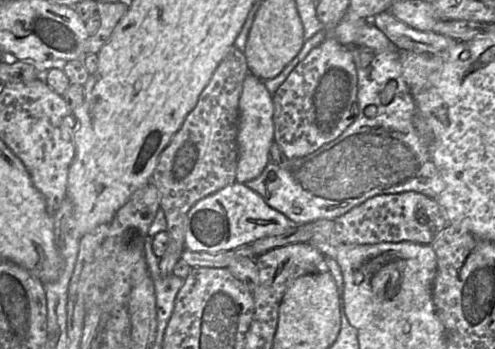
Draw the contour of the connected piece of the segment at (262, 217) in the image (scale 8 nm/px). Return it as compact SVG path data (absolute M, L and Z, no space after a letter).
M234 182L199 200L189 210L185 247L194 252L230 251L250 246L261 238L282 234L295 225L283 213L270 207L257 192L244 183Z

